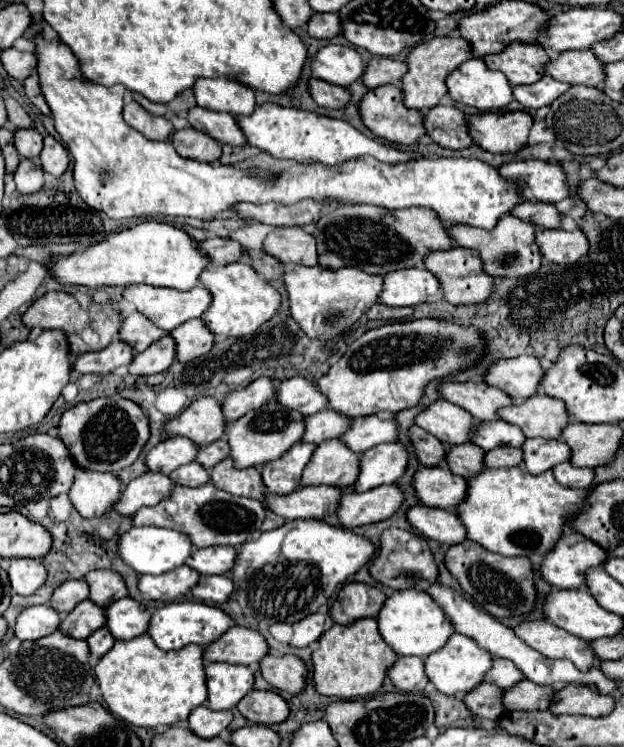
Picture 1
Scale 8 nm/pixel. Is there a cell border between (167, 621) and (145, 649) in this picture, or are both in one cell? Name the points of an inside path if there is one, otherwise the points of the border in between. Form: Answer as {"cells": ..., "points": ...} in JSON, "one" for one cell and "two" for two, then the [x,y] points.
{"cells":"two","points":[[146,634],[152,638],[156,647],[167,652],[183,649],[186,645],[191,644],[203,647]]}

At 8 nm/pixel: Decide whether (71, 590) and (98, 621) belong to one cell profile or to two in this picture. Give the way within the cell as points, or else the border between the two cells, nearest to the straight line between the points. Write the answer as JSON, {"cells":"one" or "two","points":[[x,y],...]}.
{"cells":"two","points":[[62,615],[70,613],[70,611],[72,611],[72,609],[74,609],[74,607],[78,603],[88,600]]}

